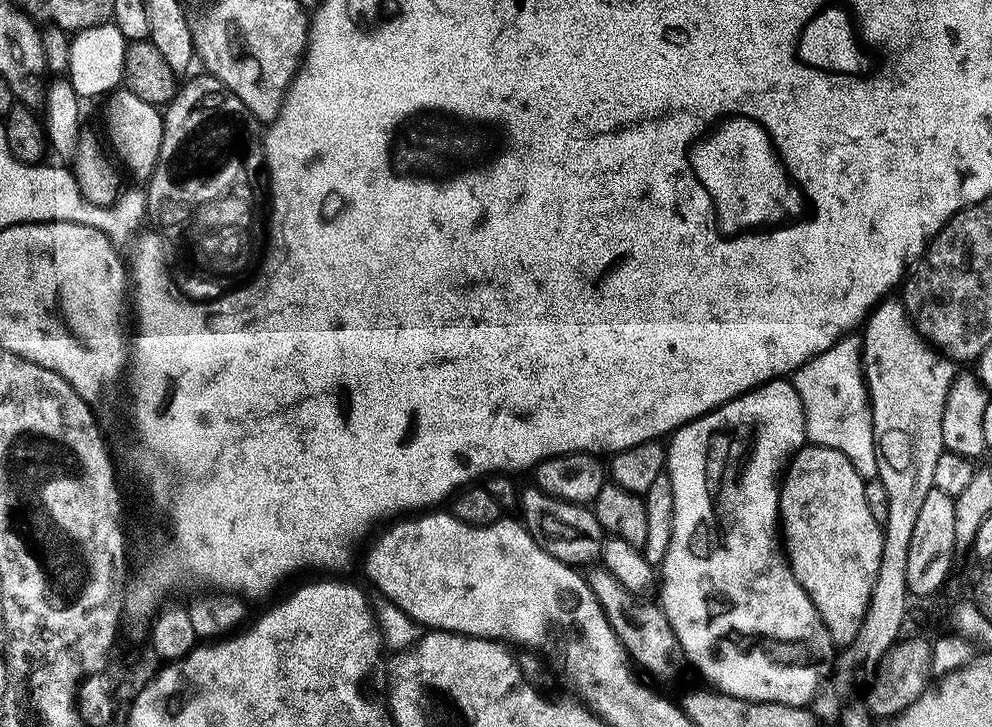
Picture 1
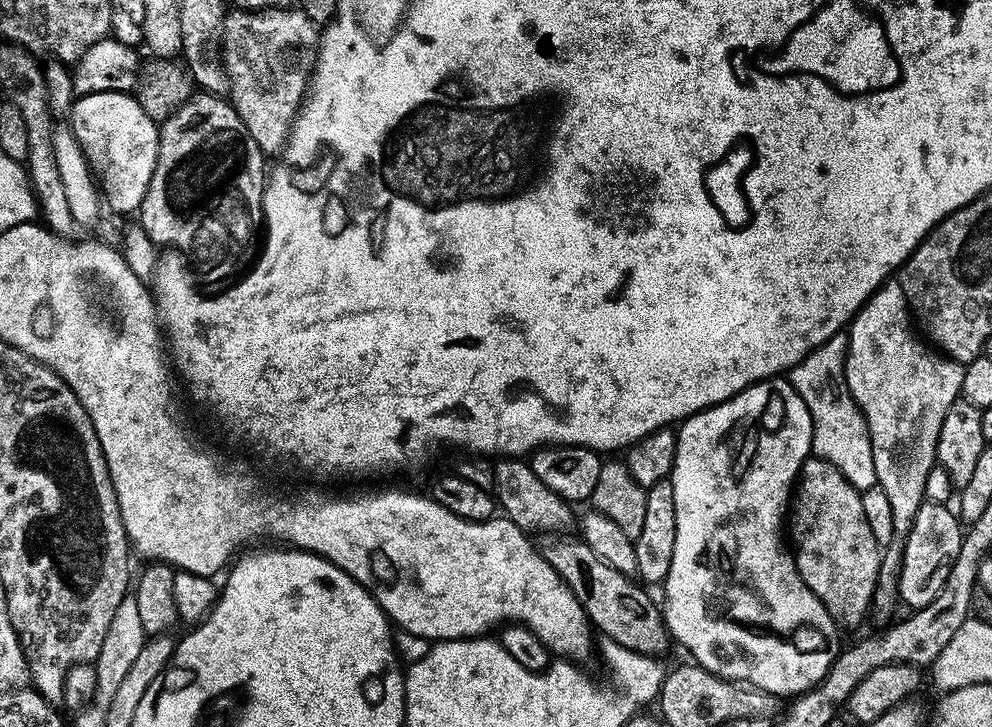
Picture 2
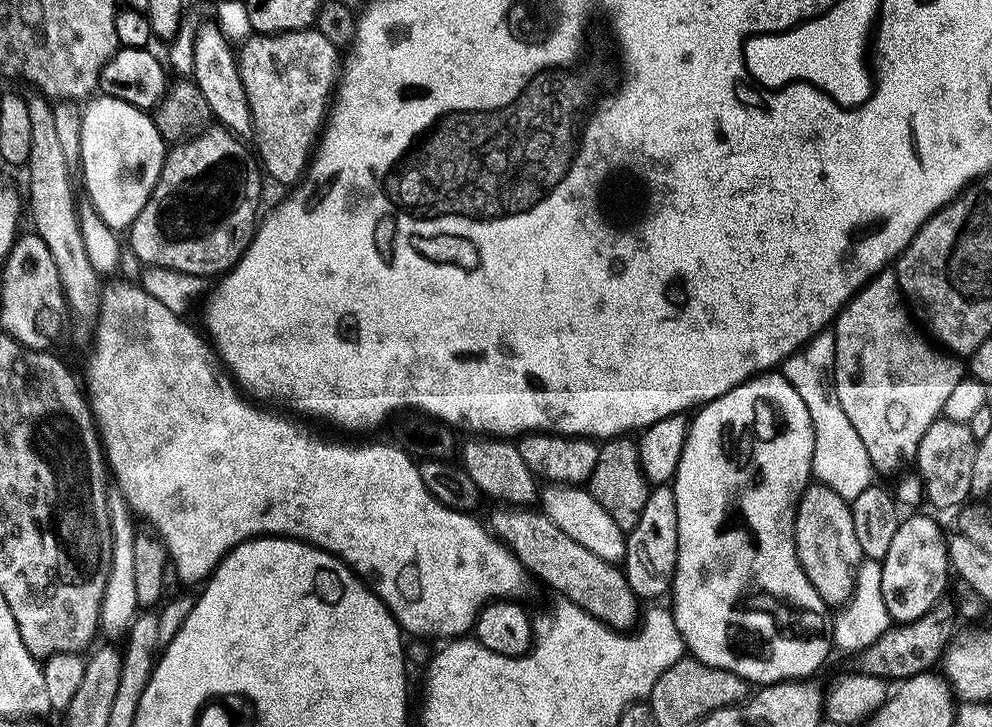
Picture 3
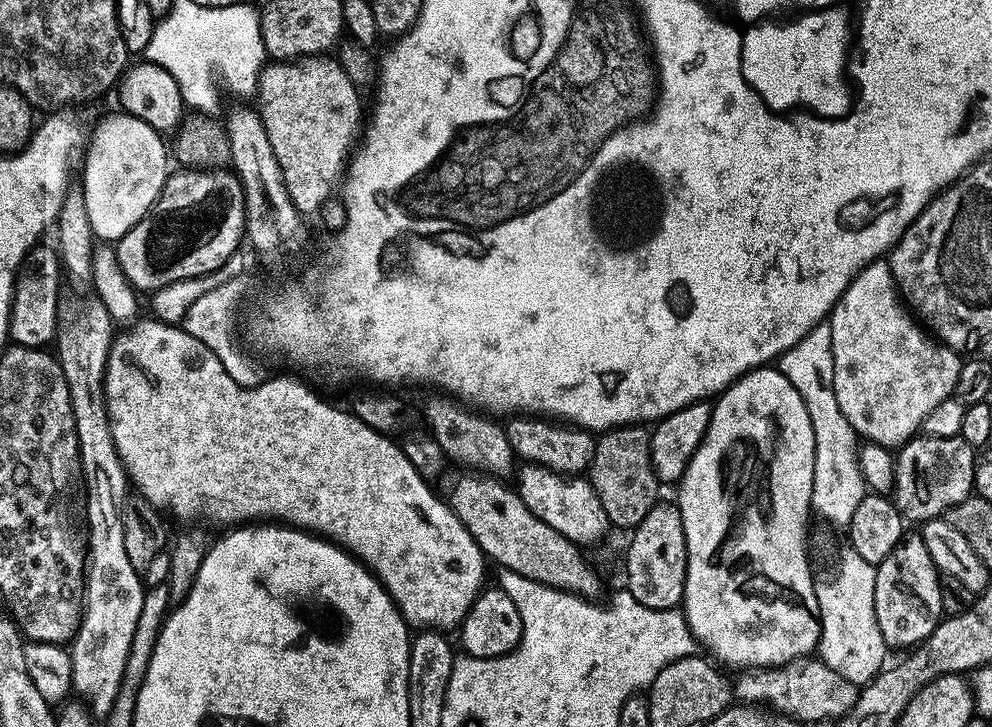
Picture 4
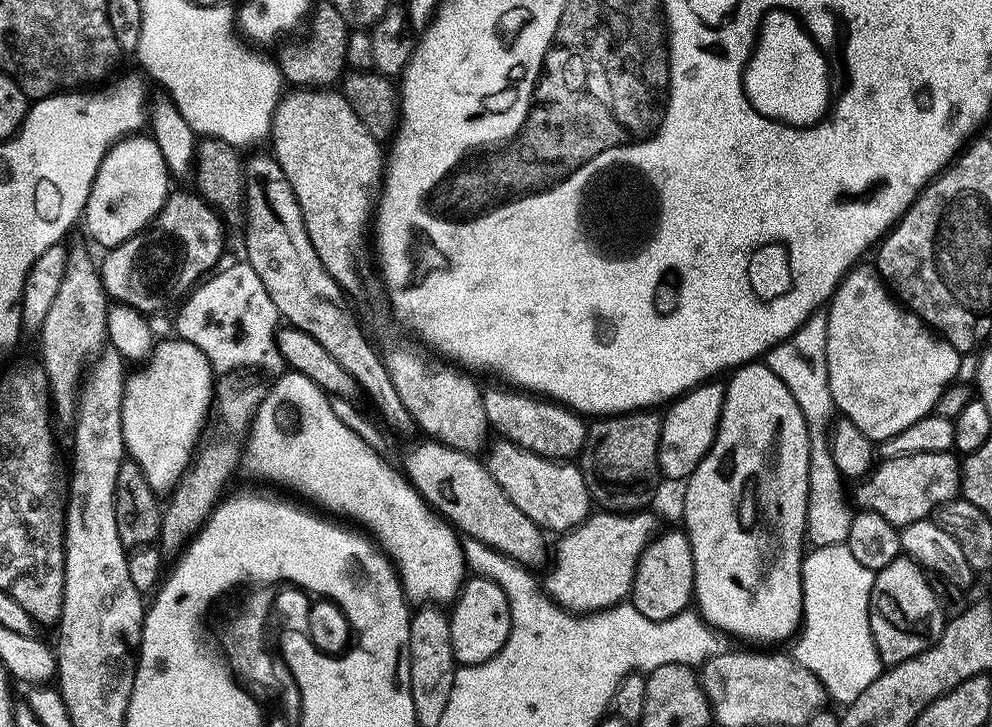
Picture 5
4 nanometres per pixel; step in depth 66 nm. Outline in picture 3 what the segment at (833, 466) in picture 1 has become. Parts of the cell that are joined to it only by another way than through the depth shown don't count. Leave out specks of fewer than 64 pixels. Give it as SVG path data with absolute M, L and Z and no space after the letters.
M822 484L809 486L796 510L796 549L802 570L806 570L806 578L810 578L825 604L843 606L852 599L856 593L856 575L865 559L858 543L858 533L854 530L854 514L849 501Z

